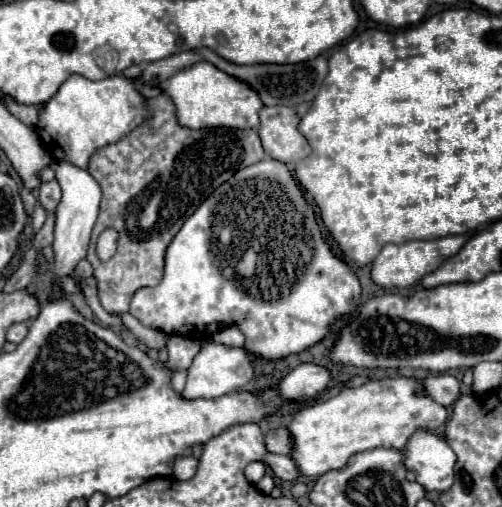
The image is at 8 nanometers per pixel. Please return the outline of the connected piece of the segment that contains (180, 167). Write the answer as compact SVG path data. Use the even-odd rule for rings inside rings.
M168 94L150 98L148 106L154 114L152 130L148 126L140 126L120 142L100 148L92 156L88 166L88 172L96 178L96 182L102 188L102 202L86 258L94 266L94 276L98 278L100 302L108 312L126 312L130 306L130 298L134 296L136 290L144 286L156 286L162 278L166 246L180 230L180 226L186 222L186 218L194 214L194 210L210 196L210 192L214 192L222 182L226 182L236 170L266 158L256 130L232 130L232 128L192 130L180 126L176 118L176 106L172 98L168 98ZM104 228L114 228L120 232L118 250L106 262L102 262L96 256L96 238Z

